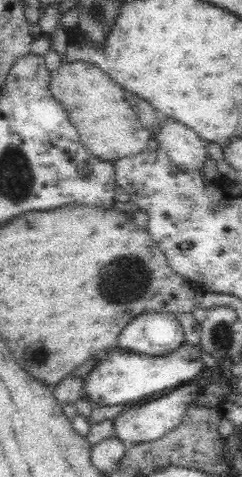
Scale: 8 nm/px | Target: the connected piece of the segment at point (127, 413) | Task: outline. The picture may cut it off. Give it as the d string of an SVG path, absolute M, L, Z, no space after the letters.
M191 381L175 388L169 394L159 396L158 399L153 399L148 403L139 406L127 405L113 419L116 438L123 442L140 444L141 442L150 442L163 437L163 435L169 433L181 423L189 404L195 400L199 391L200 386Z

